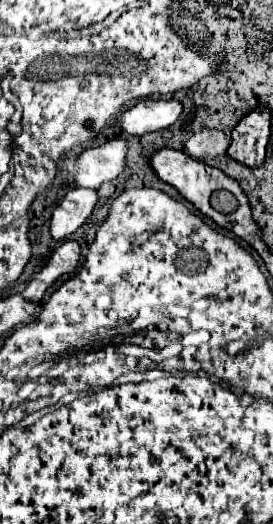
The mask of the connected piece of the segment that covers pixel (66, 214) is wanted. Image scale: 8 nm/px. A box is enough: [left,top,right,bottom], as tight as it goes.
[51,188,97,240]

